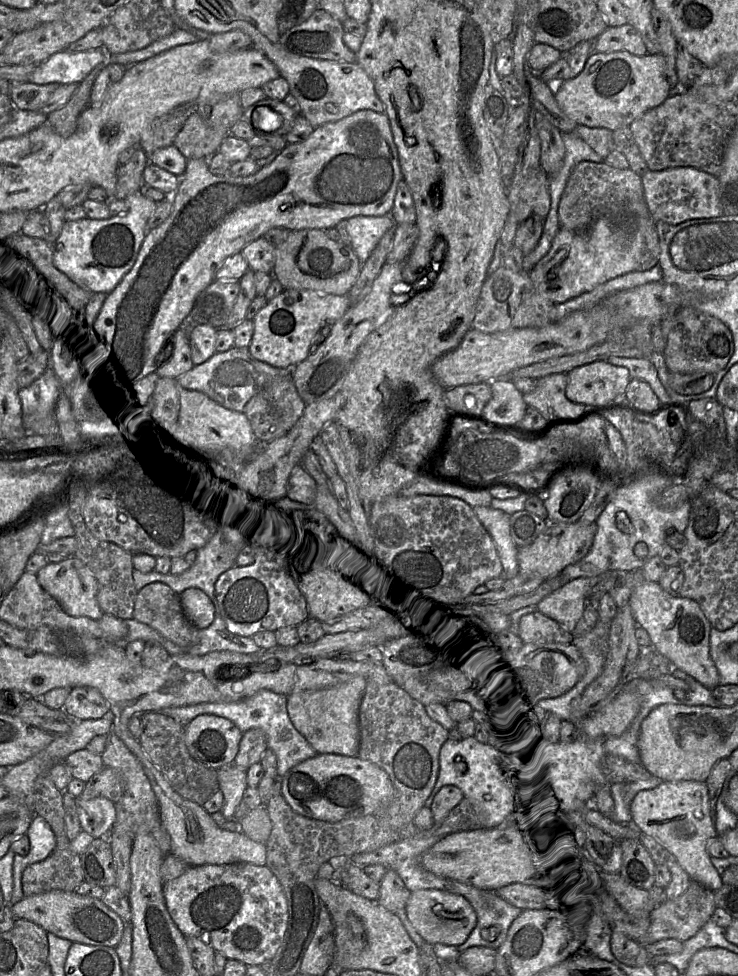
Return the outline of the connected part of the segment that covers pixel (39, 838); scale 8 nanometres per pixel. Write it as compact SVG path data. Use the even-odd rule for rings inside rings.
M35 815L26 834L30 840L30 852L26 856L15 854L13 863L13 892L9 906L24 898L22 874L26 867L49 857L56 846L56 837L47 821Z

